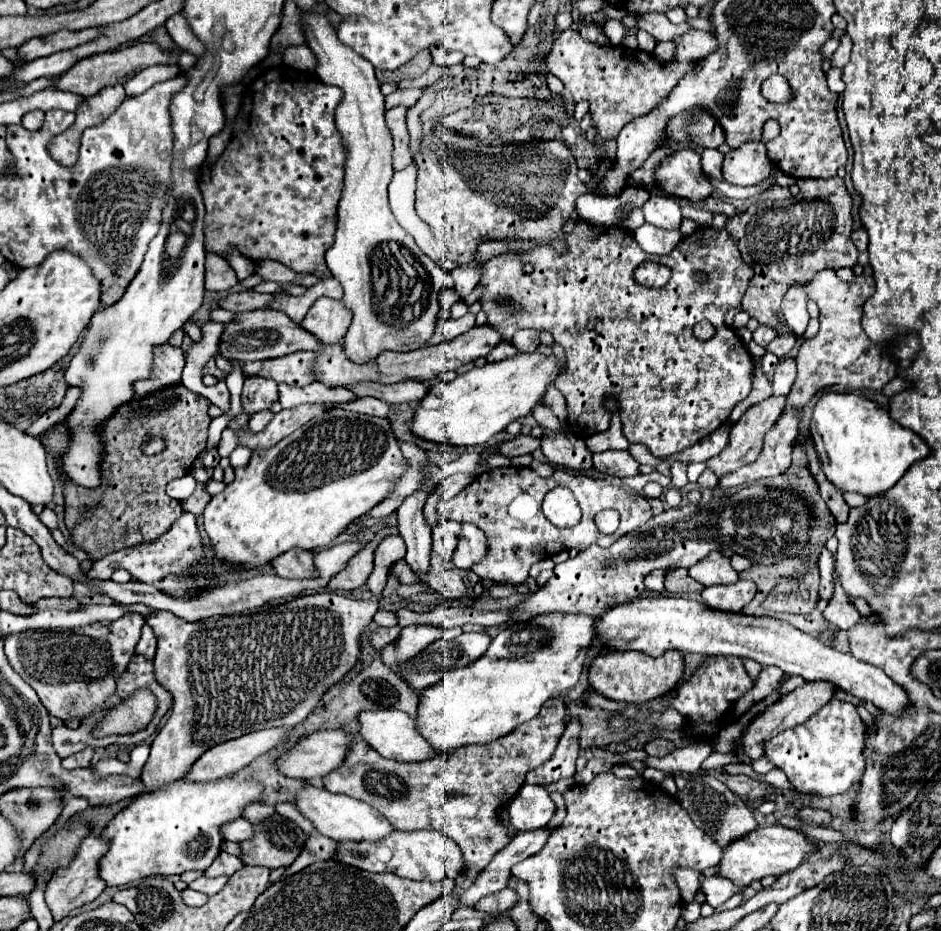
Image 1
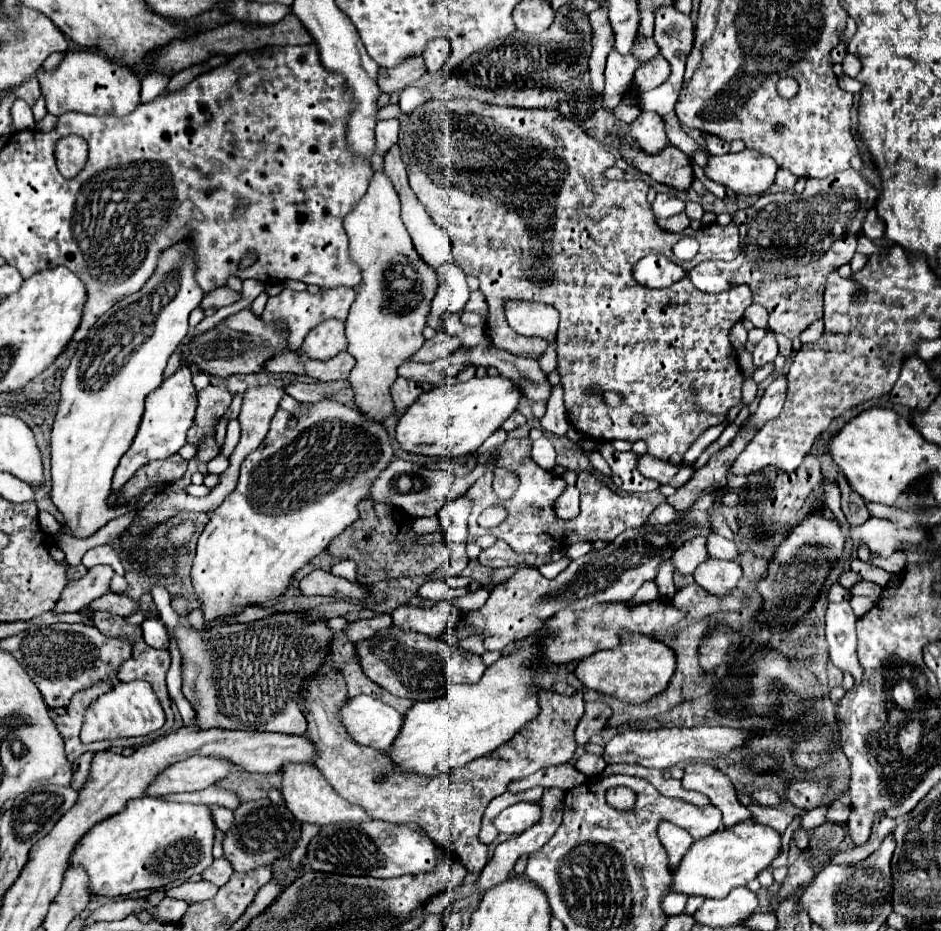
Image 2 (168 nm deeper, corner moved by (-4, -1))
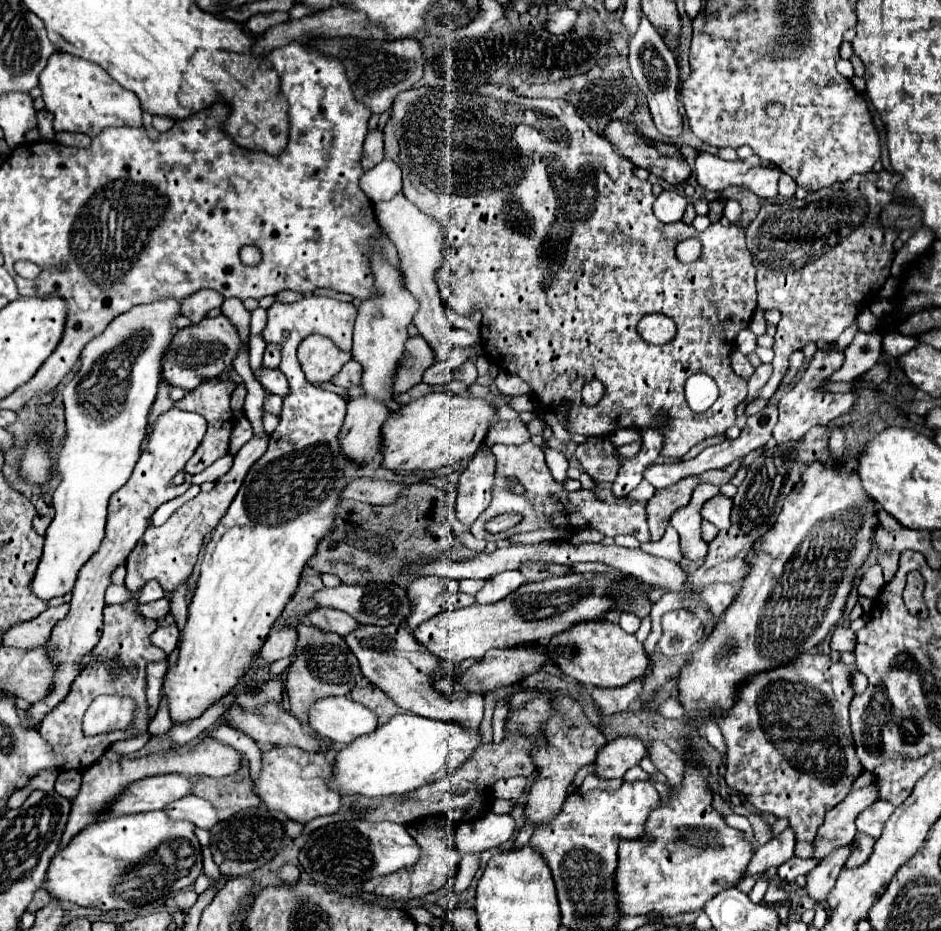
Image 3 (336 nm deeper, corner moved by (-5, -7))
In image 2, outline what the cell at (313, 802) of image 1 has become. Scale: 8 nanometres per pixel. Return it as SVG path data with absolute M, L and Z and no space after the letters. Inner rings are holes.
M289 765L283 773L283 783L281 783L281 793L285 799L287 809L301 821L301 823L313 823L313 825L339 825L339 823L365 823L371 821L371 815L359 807L351 805L343 797L339 797L333 787L321 777L321 771L315 765Z

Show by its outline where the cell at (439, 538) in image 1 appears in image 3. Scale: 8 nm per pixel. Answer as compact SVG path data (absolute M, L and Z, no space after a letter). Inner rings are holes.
M482 445L468 461L458 483L456 517L470 529L474 519L490 505L494 485L496 459L492 451Z

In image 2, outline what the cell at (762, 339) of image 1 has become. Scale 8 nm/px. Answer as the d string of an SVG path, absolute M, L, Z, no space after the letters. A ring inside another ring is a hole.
M767 331L767 335L765 335L761 341L757 341L757 345L755 345L753 363L755 363L755 367L759 367L759 365L763 365L763 363L767 363L767 361L773 361L777 355L779 355L779 351L777 351L775 335Z

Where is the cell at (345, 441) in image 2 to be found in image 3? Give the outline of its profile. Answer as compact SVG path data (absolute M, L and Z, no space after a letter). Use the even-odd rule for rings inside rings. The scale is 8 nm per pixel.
M312 295L296 303L276 301L268 309L268 323L262 331L262 337L266 343L282 343L280 371L288 379L290 393L284 397L280 423L270 435L268 451L258 459L258 463L254 463L254 467L250 467L246 481L242 483L228 513L222 517L206 547L200 579L188 605L188 621L180 637L180 655L176 665L166 671L162 683L162 695L166 697L172 723L188 725L190 721L198 719L206 709L228 695L238 685L246 669L252 667L252 661L264 645L272 625L282 615L290 597L296 593L300 573L310 555L314 555L318 539L330 531L330 523L334 521L334 505L338 505L342 487L358 477L358 465L348 461L340 453L338 445L338 433L344 423L344 399L336 393L316 393L316 387L304 381L304 373L296 359L296 349L302 339L314 333L332 339L338 349L350 353L354 321L356 307L330 297ZM284 333L288 333L286 341L282 341Z

